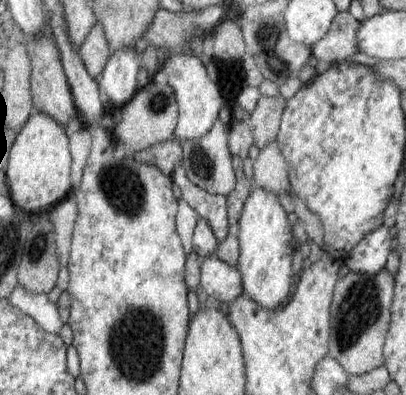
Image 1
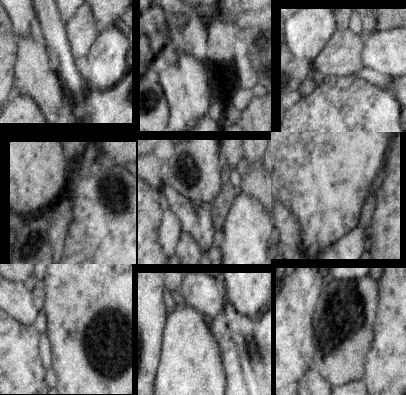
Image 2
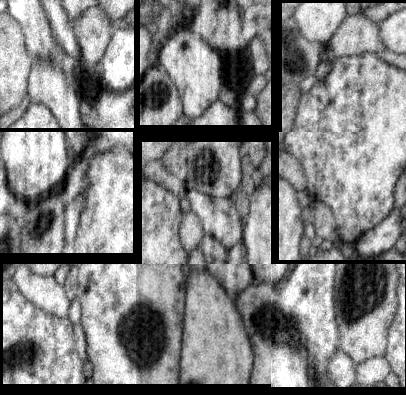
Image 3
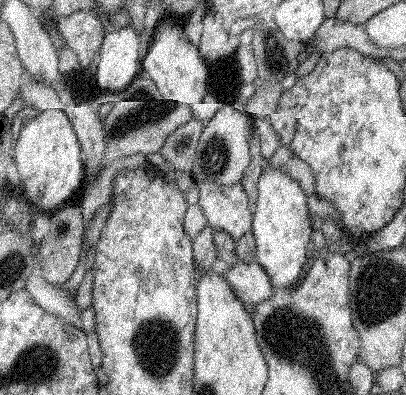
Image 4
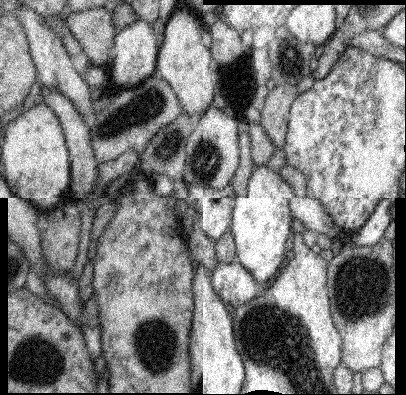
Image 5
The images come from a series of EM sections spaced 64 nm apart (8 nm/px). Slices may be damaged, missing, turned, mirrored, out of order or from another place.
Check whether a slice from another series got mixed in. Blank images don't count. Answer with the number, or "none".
none

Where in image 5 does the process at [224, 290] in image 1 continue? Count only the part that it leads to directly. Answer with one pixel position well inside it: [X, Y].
[234, 285]

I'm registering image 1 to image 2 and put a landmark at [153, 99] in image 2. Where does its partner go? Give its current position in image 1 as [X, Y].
[164, 102]

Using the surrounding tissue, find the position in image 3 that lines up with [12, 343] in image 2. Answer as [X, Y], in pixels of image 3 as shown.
[42, 338]

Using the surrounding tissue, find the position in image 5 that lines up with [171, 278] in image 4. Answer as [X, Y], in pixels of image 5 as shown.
[166, 276]

